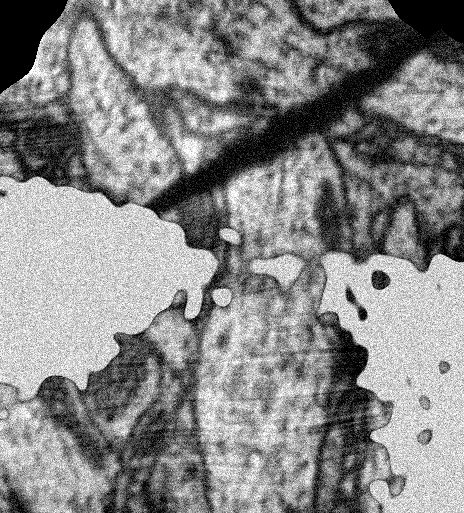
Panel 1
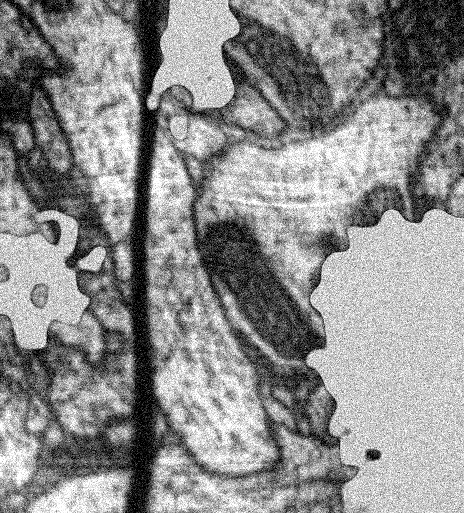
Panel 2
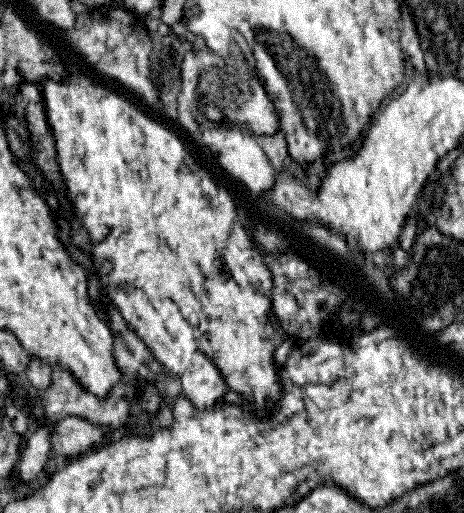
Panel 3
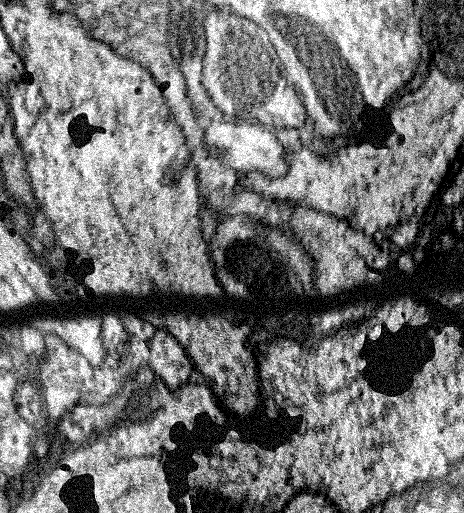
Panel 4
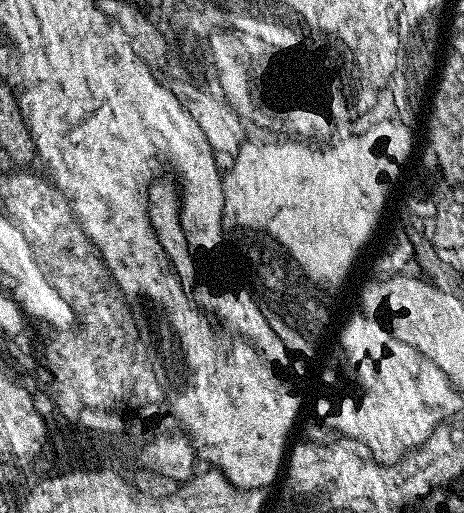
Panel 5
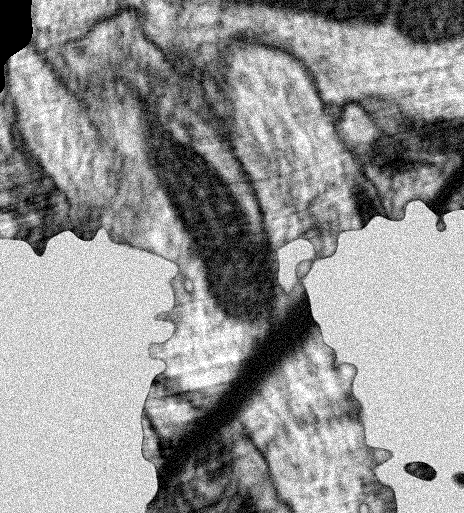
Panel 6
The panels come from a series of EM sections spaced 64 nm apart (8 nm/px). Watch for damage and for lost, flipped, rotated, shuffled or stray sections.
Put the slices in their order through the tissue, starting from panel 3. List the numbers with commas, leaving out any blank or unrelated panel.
3, 4, 1, 2, 6, 5

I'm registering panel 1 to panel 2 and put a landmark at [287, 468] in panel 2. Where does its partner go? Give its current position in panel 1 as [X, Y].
[314, 88]

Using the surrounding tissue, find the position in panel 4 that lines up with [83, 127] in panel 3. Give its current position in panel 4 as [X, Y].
[55, 145]

